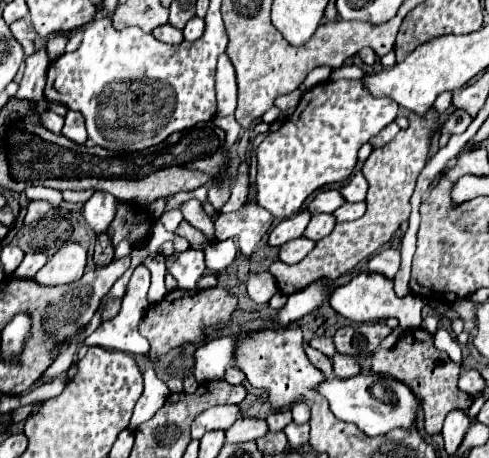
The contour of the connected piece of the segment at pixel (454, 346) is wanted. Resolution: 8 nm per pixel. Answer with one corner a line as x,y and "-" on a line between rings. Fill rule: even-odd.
437,330
435,332
435,346
445,350
457,364
463,364
463,350
447,330

